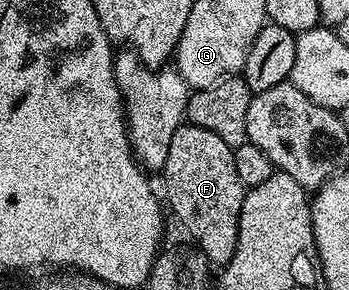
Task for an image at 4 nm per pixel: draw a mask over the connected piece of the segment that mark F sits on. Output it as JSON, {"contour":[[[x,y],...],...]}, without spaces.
{"contour":[[[183,123],[172,135],[162,176],[169,212],[171,209],[211,266],[226,266],[236,249],[240,209],[246,197],[231,146],[207,128]]]}

